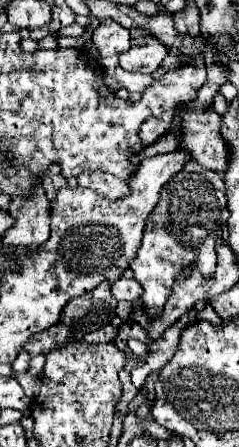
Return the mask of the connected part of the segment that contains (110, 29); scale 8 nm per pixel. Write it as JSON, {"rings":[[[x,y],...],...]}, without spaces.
{"rings":[[[105,19],[93,31],[93,43],[95,43],[97,51],[103,57],[125,53],[131,47],[131,43],[129,43],[129,29],[121,27],[113,19]]]}

